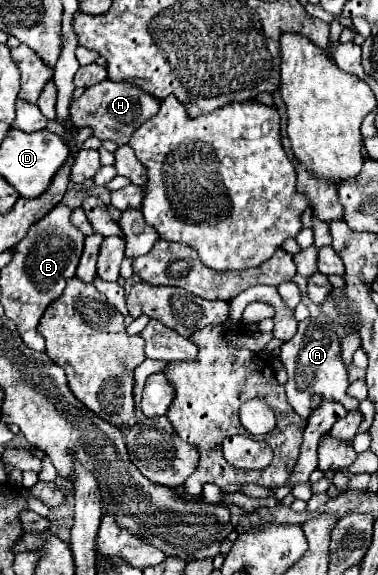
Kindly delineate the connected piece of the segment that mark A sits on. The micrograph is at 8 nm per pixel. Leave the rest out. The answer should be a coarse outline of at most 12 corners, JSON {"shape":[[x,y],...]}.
{"shape":[[316,317],[280,349],[286,397],[308,421],[312,395],[358,409],[346,395],[340,339]]}

